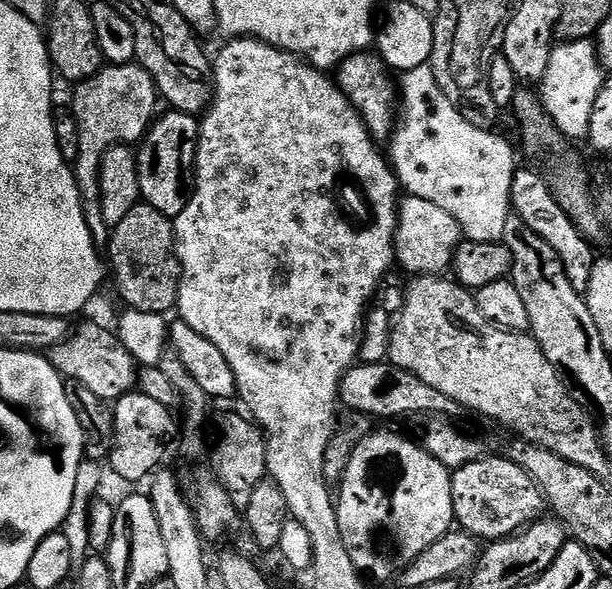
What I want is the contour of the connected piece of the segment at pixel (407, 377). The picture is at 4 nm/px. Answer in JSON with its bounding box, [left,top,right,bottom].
[339,362,448,418]

